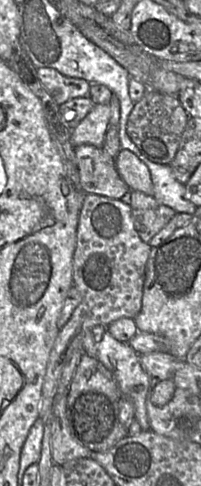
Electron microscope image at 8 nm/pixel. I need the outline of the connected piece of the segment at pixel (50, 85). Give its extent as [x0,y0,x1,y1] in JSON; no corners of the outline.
[37,67,90,105]

